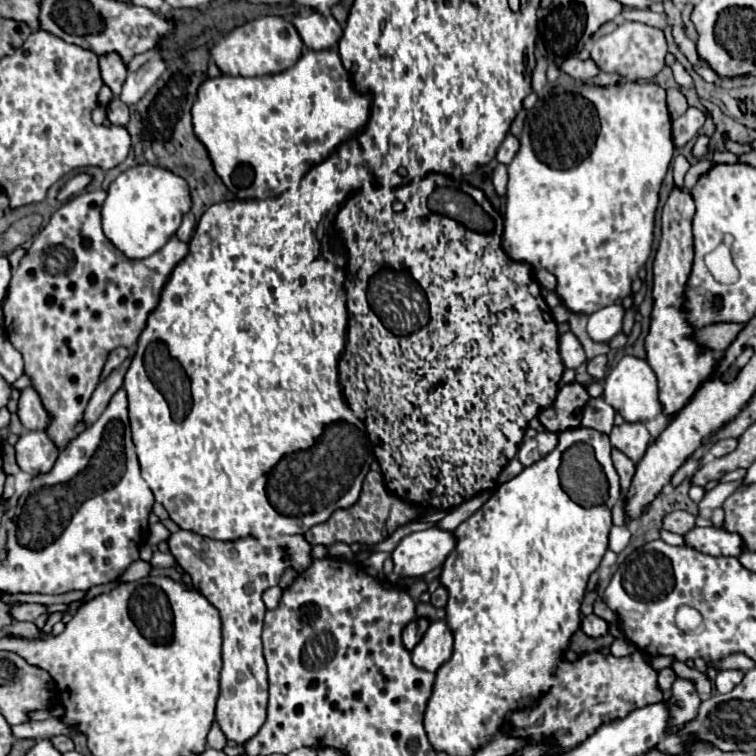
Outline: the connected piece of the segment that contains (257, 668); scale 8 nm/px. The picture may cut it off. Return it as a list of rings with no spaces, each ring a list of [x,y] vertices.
[[[177,531],[169,537],[171,553],[179,567],[189,573],[193,587],[221,613],[223,623],[223,671],[217,701],[217,723],[229,741],[243,745],[261,729],[267,717],[267,667],[261,647],[265,605],[261,595],[279,583],[287,567],[303,571],[311,563],[311,545],[303,535],[281,535],[275,539],[215,541],[193,533]]]

